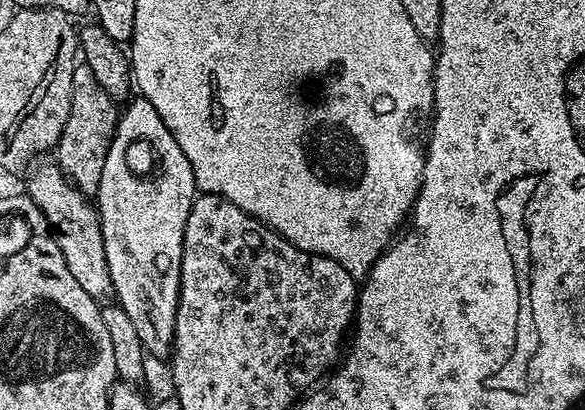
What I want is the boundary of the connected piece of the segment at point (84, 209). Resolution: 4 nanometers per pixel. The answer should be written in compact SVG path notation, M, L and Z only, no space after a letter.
M59 172L56 173L56 182L63 190L63 195L53 196L51 194L39 194L35 188L37 182L31 178L27 184L28 190L25 190L26 197L35 202L42 210L43 215L46 216L47 221L51 223L51 229L57 235L57 241L61 252L65 256L65 262L69 264L69 272L73 272L73 280L77 280L77 284L81 284L81 288L85 288L85 292L89 292L89 296L96 300L103 300L106 294L112 293L111 276L109 272L109 260L106 259L105 254L105 236L101 228L101 220L99 219L99 211L93 205L92 199L88 195L80 192L79 188L71 182L66 174Z

